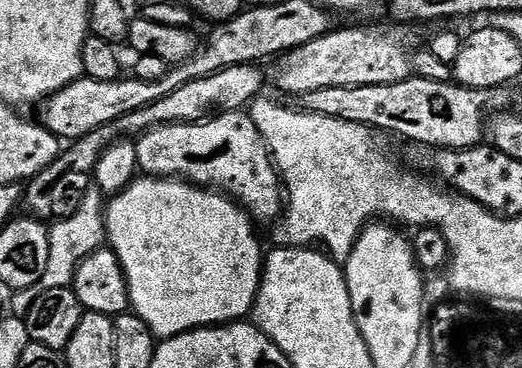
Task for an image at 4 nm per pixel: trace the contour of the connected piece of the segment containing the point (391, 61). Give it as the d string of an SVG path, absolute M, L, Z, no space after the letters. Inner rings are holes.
M336 29L276 58L267 69L268 84L299 99L307 91L323 91L323 87L379 87L410 76L411 48L399 30Z

